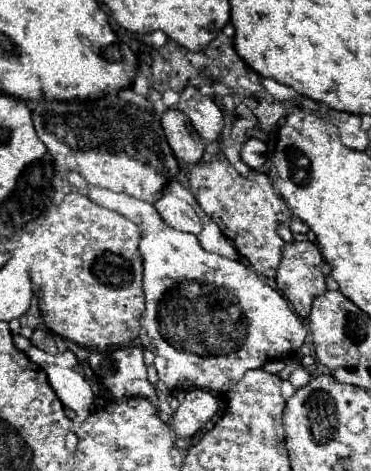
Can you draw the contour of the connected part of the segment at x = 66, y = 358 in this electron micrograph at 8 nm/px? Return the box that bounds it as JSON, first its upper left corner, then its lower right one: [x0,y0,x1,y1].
[54,350,76,368]

